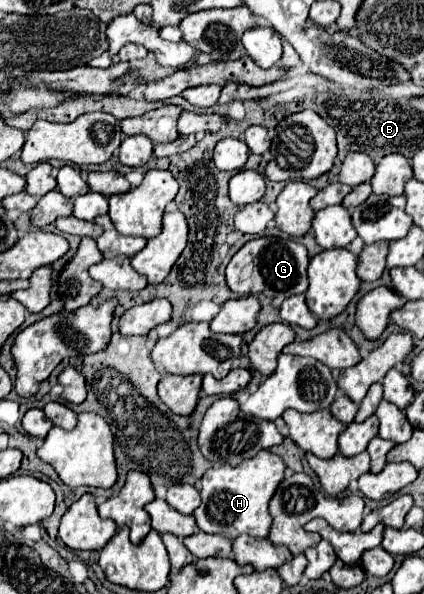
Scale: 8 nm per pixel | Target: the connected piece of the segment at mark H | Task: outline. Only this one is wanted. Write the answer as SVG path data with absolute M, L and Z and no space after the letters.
M264 449L258 455L244 459L240 465L214 465L202 477L202 503L194 511L196 523L204 533L220 533L228 539L236 539L246 533L252 537L266 537L272 517L268 513L268 499L272 491L276 491L278 483L284 479L284 461Z

